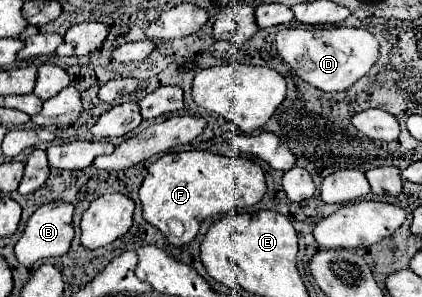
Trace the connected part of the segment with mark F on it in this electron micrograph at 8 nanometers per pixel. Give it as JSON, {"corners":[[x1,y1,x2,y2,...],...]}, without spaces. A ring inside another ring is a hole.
{"corners":[[187,150,165,154,153,162,147,168,147,176,139,188,139,198,143,206,143,218,161,230,171,244,183,246,197,236,199,224,205,218,253,206,263,198,265,190,265,174,259,164,247,158],[173,224,179,224,181,230,173,230]]}

